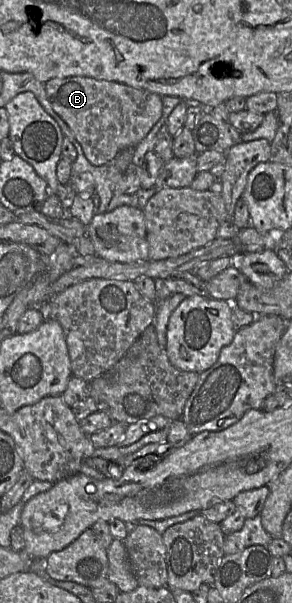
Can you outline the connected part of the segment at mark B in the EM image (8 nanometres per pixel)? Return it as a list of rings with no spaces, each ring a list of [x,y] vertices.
[[[90,77],[53,78],[45,83],[53,110],[63,119],[81,144],[87,160],[95,166],[108,165],[121,151],[134,149],[162,116],[162,96],[122,83],[96,80]]]

